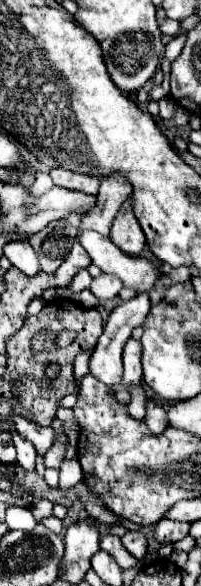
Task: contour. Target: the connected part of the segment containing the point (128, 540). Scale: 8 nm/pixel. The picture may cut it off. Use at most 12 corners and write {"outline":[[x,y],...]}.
{"outline":[[140,530],[124,534],[122,544],[126,550],[144,558],[148,550],[148,538]]}

